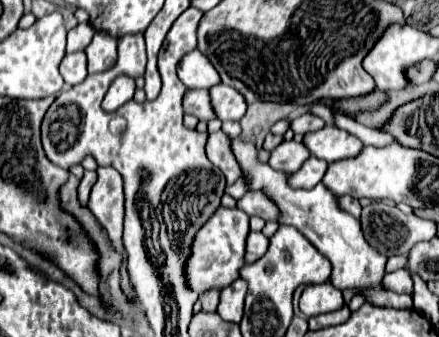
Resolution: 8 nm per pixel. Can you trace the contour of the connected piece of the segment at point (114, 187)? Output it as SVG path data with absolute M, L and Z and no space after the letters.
M98 167L96 184L90 192L88 208L98 222L108 230L108 236L118 252L122 248L122 220L124 220L124 192L122 176L112 167Z

